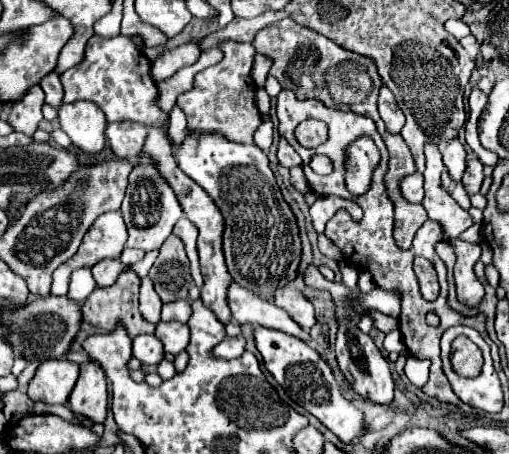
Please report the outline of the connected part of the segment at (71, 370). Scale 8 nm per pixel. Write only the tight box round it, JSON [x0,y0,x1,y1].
[28,361,78,405]

